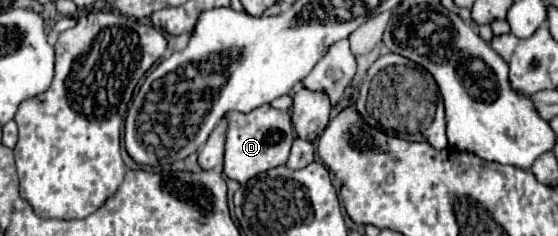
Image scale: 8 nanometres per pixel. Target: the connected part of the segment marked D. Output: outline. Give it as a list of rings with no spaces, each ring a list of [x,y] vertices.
[[[261,105],[249,113],[231,111],[227,141],[225,141],[223,173],[233,181],[245,183],[257,173],[265,173],[273,167],[285,165],[291,143],[293,143],[293,125],[291,125],[291,117],[287,111],[273,109],[271,105]]]

